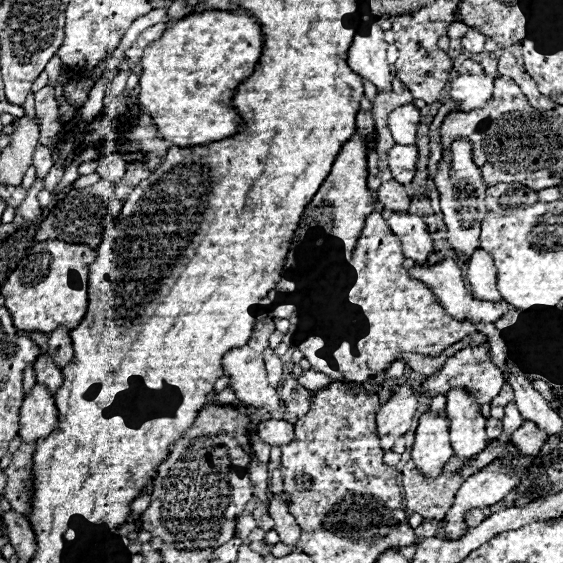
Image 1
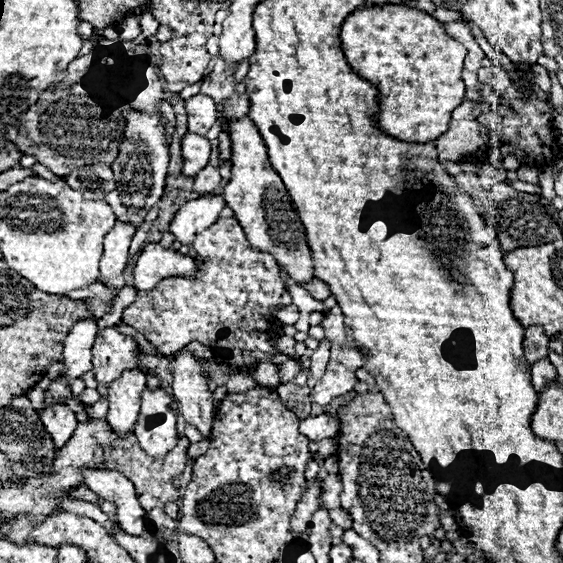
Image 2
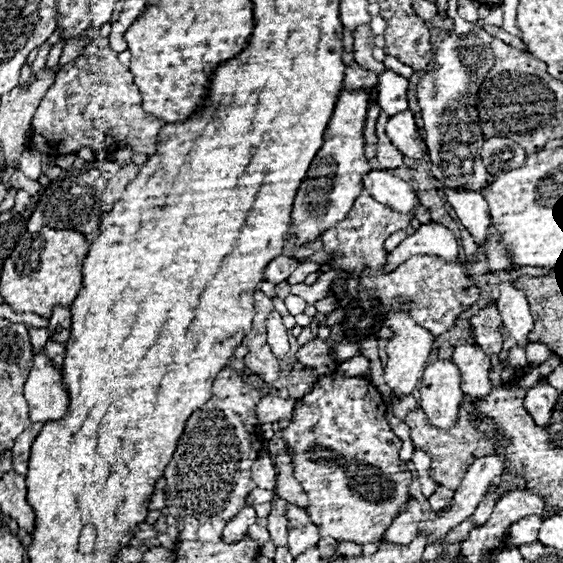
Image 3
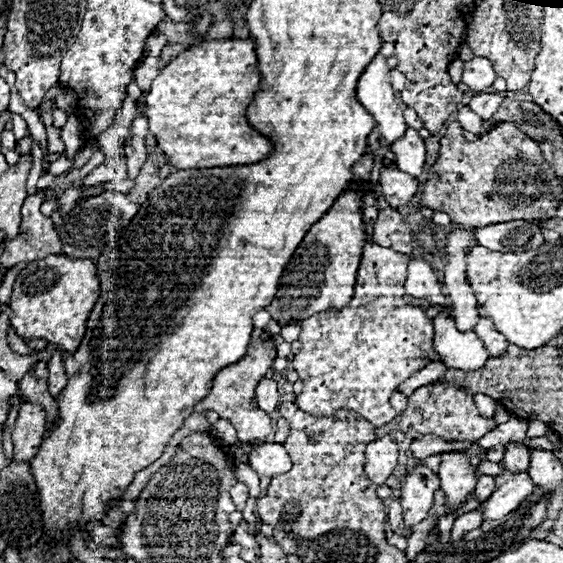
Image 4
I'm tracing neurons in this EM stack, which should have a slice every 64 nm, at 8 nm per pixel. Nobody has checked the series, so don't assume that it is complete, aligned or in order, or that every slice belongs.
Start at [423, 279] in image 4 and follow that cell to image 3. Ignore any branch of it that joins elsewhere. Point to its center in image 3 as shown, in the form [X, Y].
[395, 193]

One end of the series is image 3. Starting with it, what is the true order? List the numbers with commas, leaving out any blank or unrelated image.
3, 2, 1, 4

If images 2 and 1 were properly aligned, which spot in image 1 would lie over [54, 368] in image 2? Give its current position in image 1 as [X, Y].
[539, 384]

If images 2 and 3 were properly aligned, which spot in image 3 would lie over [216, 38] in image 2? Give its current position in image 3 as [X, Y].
[376, 17]

